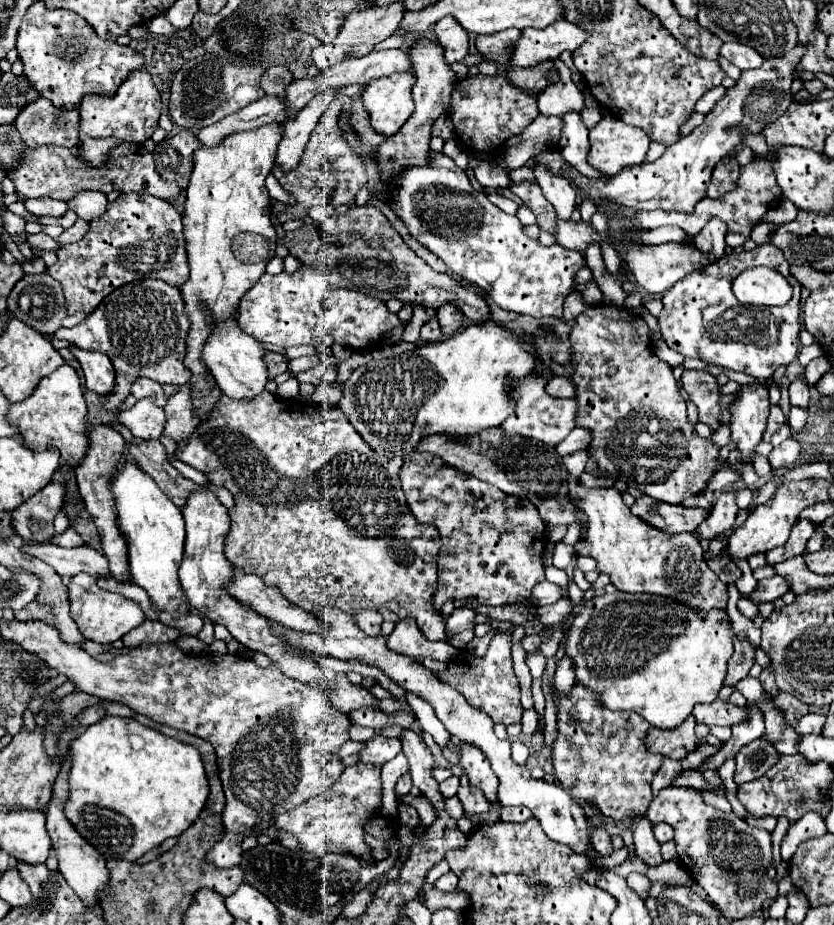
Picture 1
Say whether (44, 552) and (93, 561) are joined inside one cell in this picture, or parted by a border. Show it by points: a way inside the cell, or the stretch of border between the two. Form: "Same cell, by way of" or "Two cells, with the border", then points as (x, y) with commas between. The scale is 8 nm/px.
Same cell, by way of (68, 553)

